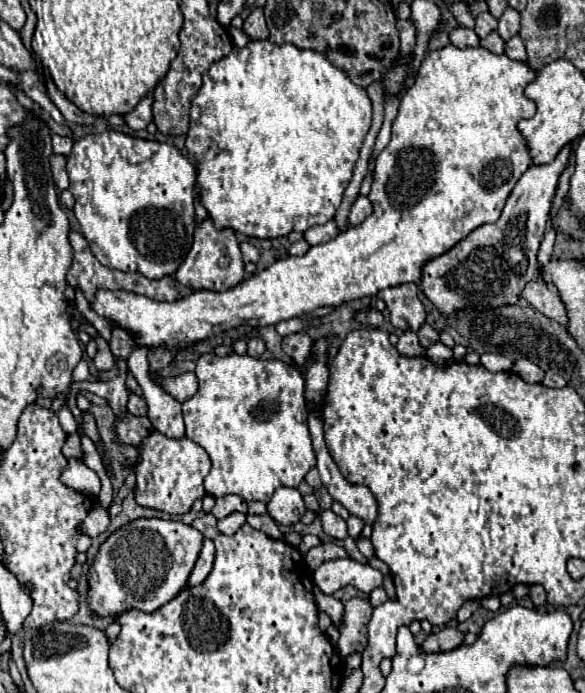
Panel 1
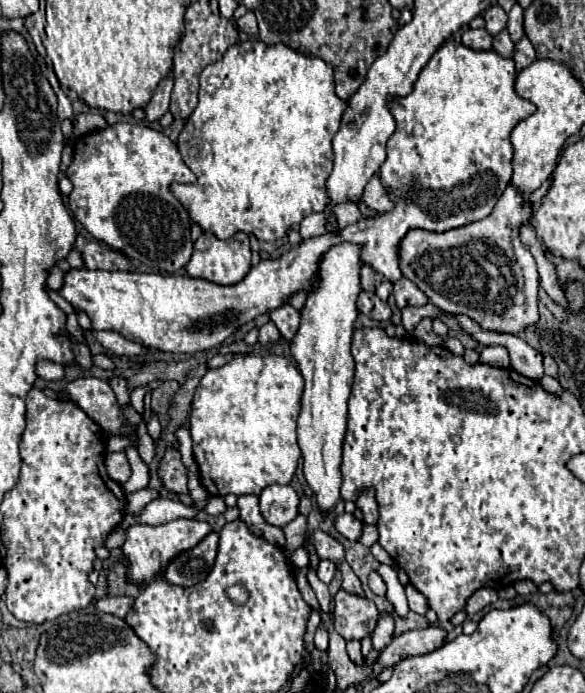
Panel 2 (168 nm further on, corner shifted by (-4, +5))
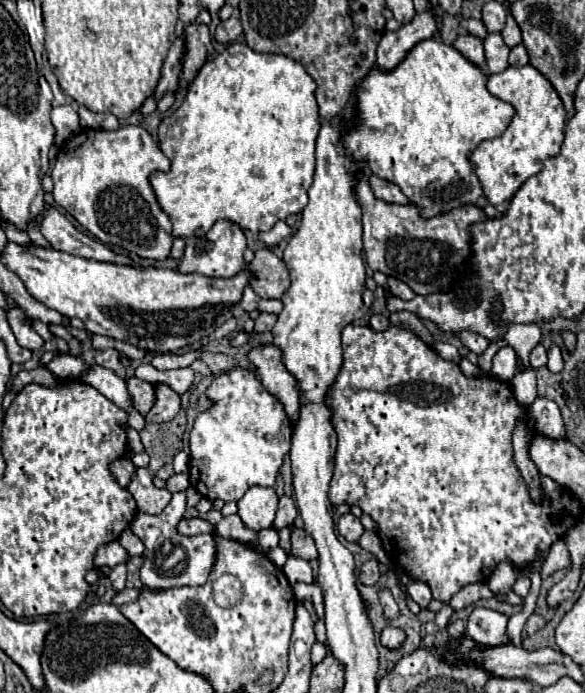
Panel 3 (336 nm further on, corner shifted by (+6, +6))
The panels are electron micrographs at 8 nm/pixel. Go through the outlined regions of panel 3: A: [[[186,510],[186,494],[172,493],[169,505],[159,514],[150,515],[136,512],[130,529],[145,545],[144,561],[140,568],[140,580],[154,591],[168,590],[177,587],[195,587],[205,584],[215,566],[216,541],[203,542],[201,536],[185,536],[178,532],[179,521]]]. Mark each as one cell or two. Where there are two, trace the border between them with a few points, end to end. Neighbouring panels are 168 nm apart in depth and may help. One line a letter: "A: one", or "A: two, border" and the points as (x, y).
A: one

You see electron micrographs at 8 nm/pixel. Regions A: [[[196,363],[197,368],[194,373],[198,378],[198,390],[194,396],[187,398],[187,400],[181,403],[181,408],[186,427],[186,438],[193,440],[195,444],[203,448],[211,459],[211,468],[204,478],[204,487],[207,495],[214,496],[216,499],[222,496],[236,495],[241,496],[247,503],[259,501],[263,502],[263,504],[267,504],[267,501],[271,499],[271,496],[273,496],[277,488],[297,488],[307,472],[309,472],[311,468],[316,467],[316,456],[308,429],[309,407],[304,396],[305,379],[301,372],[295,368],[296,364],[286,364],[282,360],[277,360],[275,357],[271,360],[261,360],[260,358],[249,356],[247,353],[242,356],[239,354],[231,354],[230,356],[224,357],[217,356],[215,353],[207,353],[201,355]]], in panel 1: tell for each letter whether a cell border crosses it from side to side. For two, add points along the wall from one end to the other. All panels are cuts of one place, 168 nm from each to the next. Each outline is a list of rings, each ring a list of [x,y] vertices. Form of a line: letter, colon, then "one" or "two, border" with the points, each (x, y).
A: one

